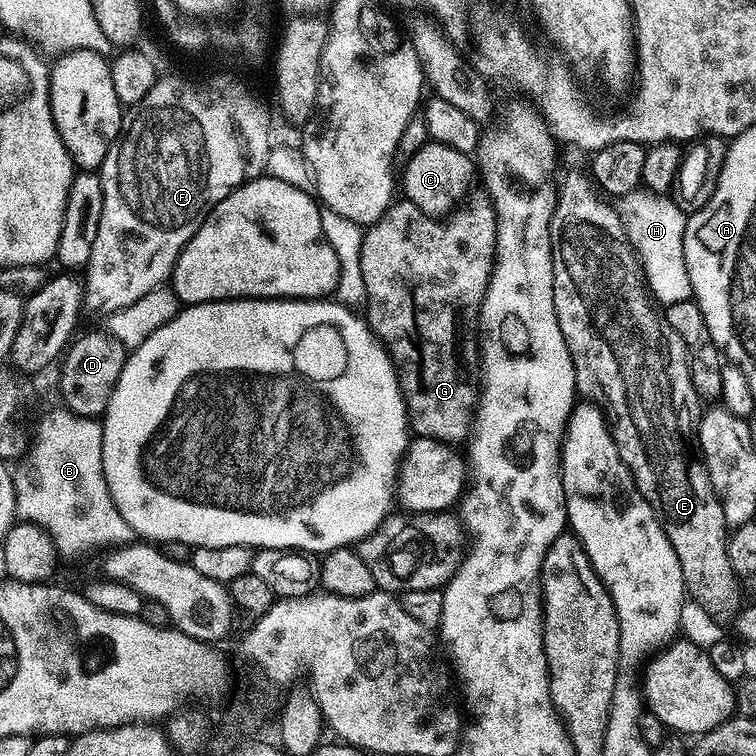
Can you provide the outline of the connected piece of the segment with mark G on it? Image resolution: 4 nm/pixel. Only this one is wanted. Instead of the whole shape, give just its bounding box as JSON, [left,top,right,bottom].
[362,190,496,445]

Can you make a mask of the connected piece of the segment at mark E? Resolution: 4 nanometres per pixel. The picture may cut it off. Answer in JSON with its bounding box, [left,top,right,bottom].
[549,172,738,614]

